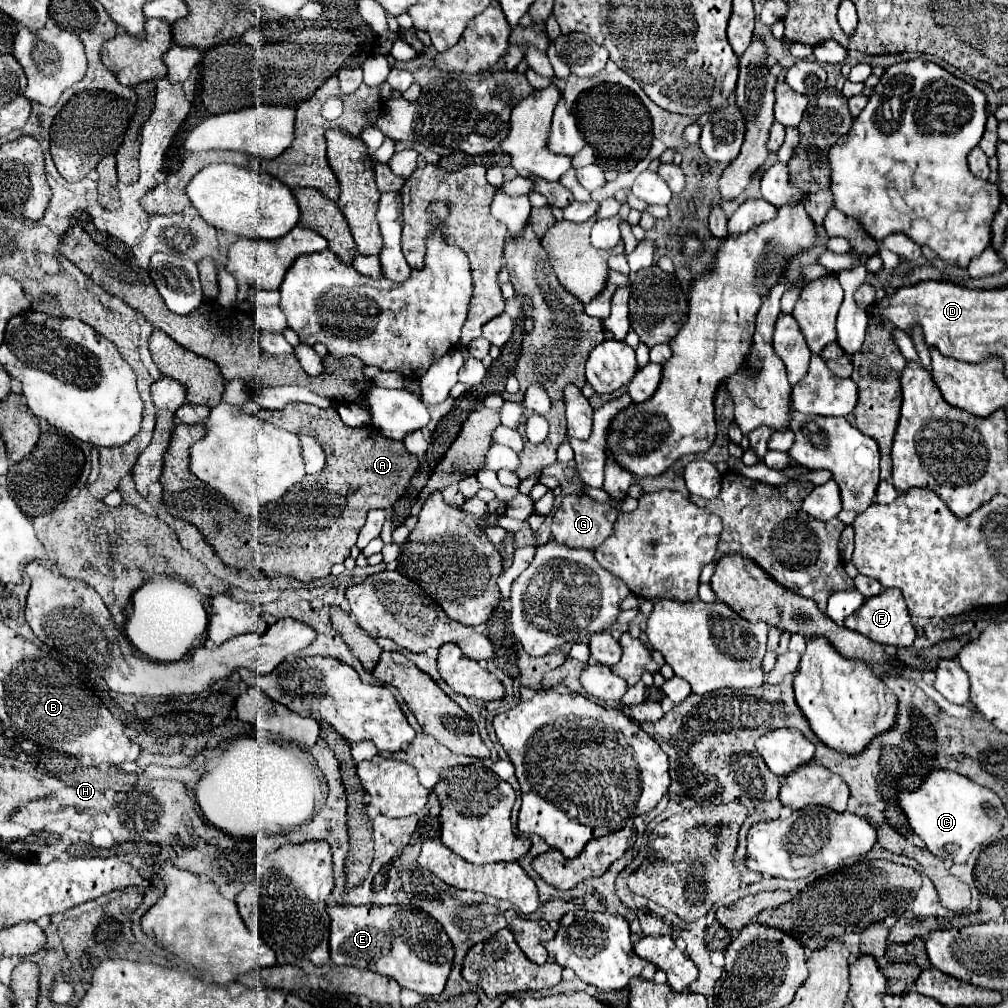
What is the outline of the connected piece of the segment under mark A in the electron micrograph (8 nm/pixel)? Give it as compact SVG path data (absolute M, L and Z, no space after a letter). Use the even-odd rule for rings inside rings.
M290 403L288 407L280 411L270 411L270 409L260 409L256 413L258 419L278 425L296 435L310 435L314 437L320 447L324 449L326 464L318 475L306 475L302 483L296 483L292 487L292 497L294 503L268 503L262 511L260 517L244 517L240 515L232 505L226 505L222 495L208 487L206 483L200 483L190 471L190 447L200 441L206 435L206 425L176 425L172 433L172 441L168 447L168 453L164 455L164 469L160 475L160 483L164 487L164 503L170 515L190 521L192 525L198 527L198 531L206 537L206 541L218 551L220 559L236 569L246 569L246 571L262 571L268 577L278 577L278 575L290 575L300 581L308 581L310 577L326 577L330 575L330 567L334 563L342 563L348 555L350 549L354 547L358 533L364 525L364 517L370 509L386 509L392 507L398 497L406 491L410 477L418 469L418 459L410 453L404 451L400 441L394 441L382 435L373 426L362 427L362 429L352 429L342 423L338 417L336 409L318 409L314 405L306 403Z

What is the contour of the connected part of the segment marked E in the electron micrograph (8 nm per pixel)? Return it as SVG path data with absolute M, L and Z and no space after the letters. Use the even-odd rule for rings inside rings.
M334 905L330 913L330 957L336 965L352 965L390 975L400 983L434 997L446 987L454 963L454 945L442 925L412 905Z

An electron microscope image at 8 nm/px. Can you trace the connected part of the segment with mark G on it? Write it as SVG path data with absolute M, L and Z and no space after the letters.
M566 495L562 505L554 513L552 537L560 545L584 547L596 551L614 533L614 521L616 521L616 509L612 509L610 505L604 505L588 495Z

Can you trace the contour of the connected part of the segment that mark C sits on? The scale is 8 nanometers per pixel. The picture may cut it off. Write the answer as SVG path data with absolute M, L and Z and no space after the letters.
M932 769L918 789L898 791L896 799L908 819L910 831L926 843L932 855L950 859L952 863L964 863L974 849L994 842L1006 819L1004 803L994 791L950 769Z

